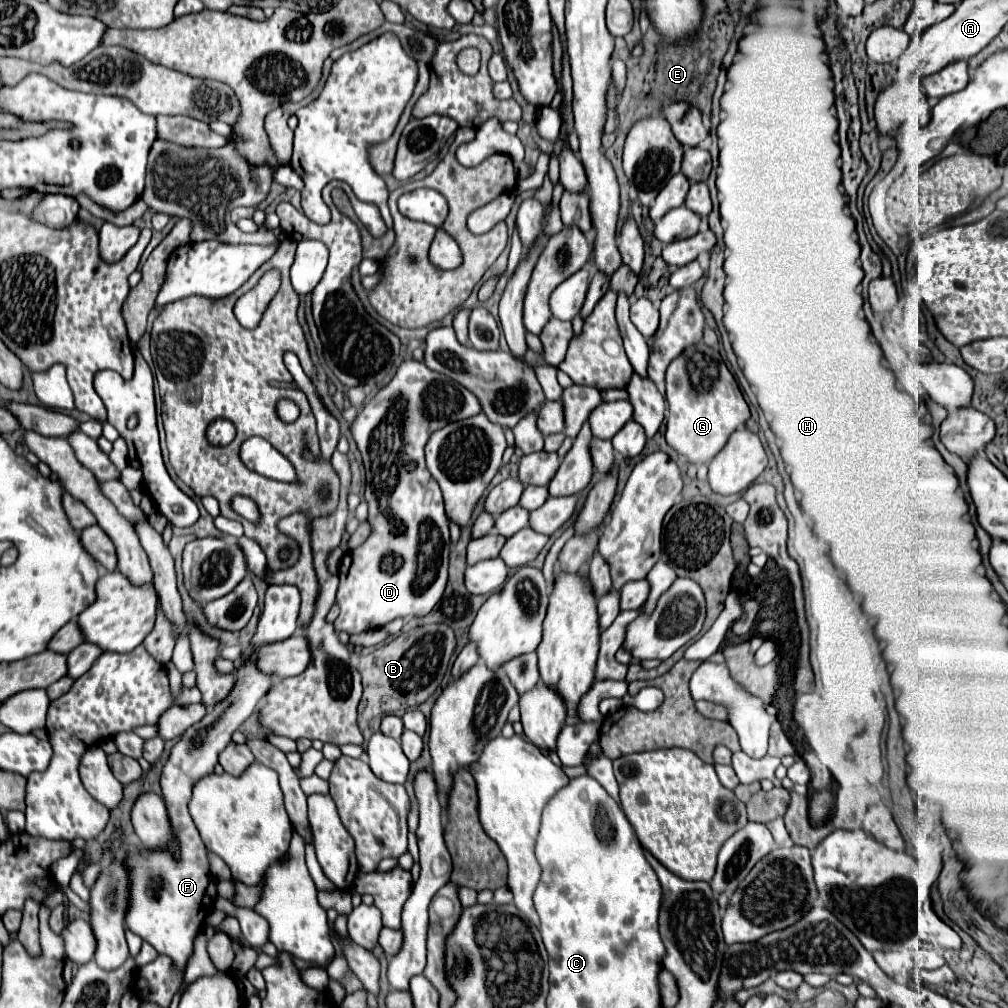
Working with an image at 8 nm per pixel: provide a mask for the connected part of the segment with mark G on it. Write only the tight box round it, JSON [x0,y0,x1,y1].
[665,342,751,462]

